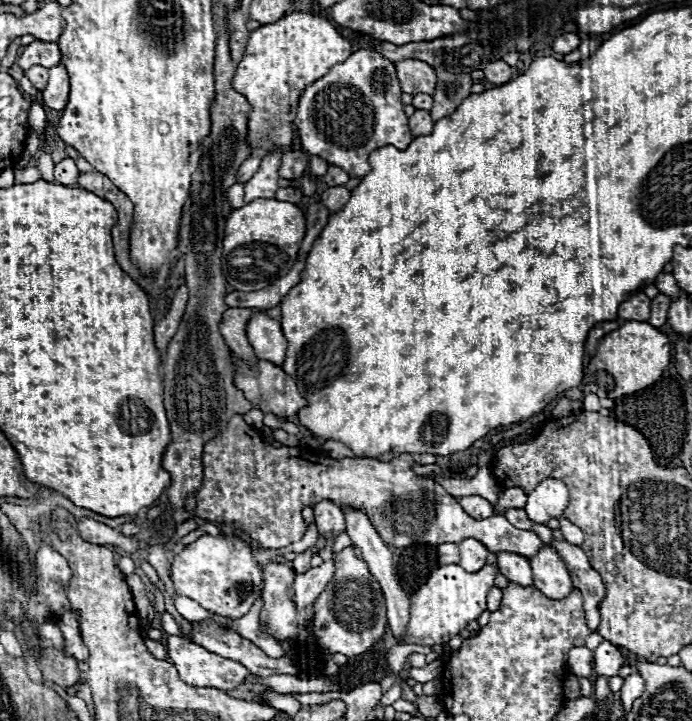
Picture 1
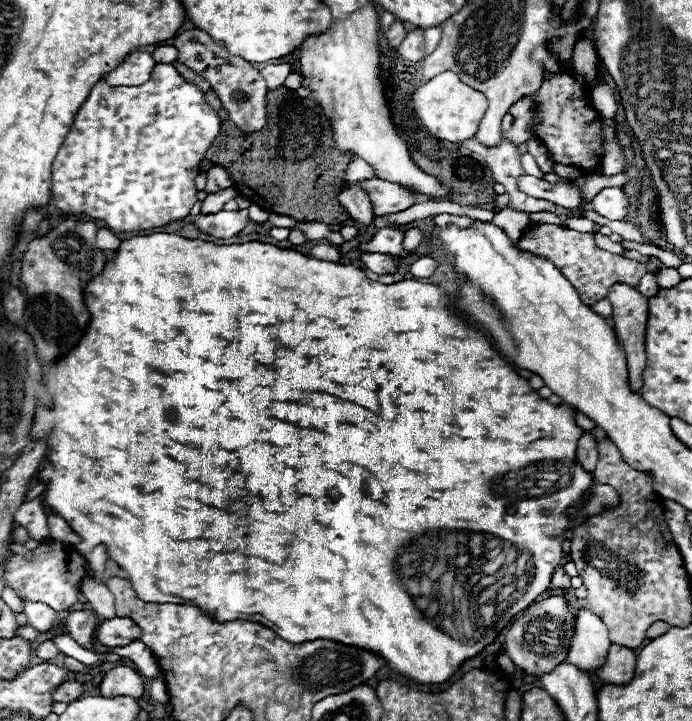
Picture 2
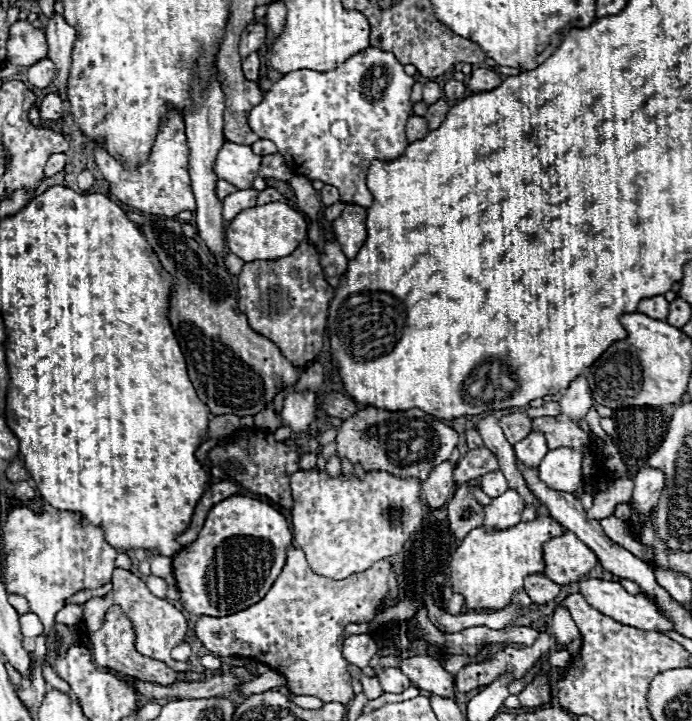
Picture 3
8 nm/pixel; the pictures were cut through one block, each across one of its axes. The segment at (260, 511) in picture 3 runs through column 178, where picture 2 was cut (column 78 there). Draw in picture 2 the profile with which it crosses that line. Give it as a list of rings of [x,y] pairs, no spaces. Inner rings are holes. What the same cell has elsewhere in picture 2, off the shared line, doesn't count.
[[[46,540],[32,552],[34,552],[32,560],[14,552],[6,558],[2,568],[4,586],[14,588],[20,598],[28,598],[32,602],[44,602],[56,612],[70,610],[78,602],[78,592],[84,576],[92,576],[88,560],[72,546],[56,540]]]

